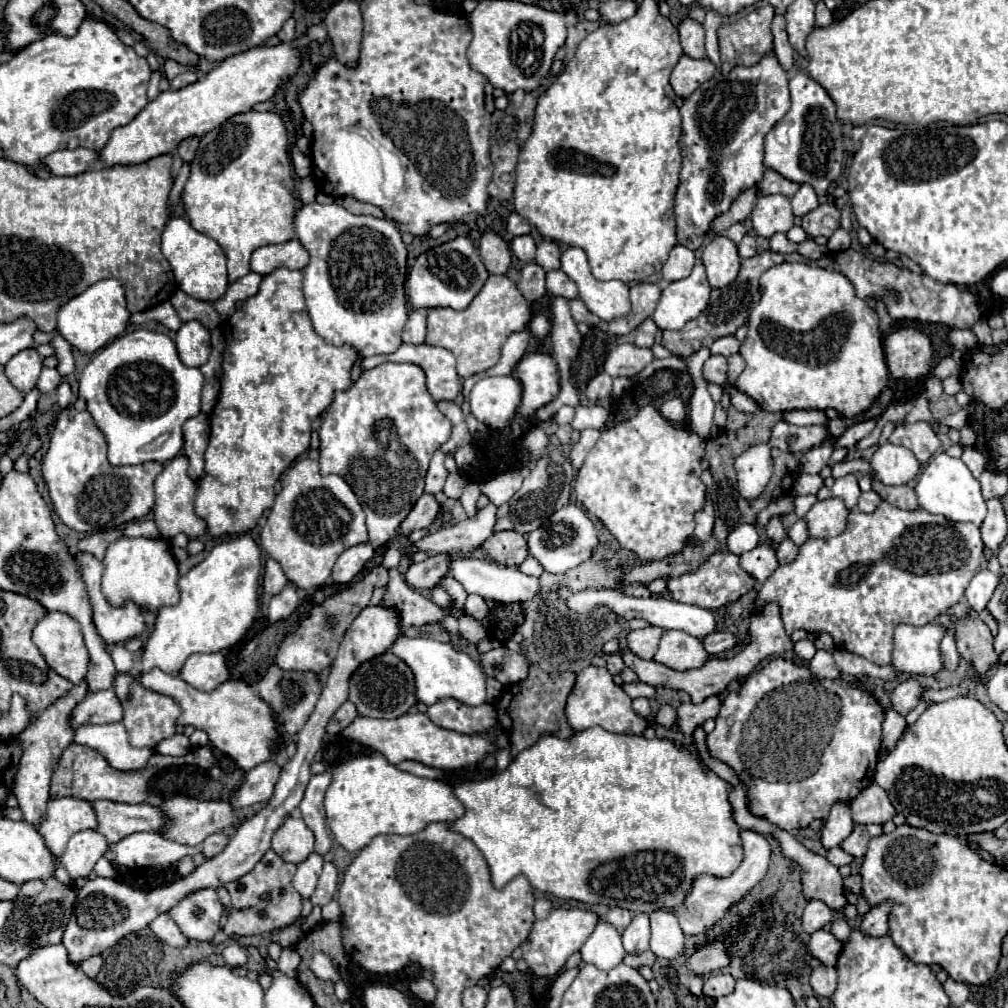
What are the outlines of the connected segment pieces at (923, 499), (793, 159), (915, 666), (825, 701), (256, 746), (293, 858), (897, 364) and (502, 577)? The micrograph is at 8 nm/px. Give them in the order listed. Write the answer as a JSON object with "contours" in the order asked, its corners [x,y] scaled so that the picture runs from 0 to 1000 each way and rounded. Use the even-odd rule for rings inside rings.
{"contours":[[[[939,449],[924,453],[924,457],[920,459],[920,463],[912,473],[908,489],[912,493],[914,505],[938,511],[941,517],[961,517],[973,521],[979,511],[979,499],[973,491],[973,479],[963,471],[961,463],[953,455],[941,453]]],[[[795,68],[783,78],[783,92],[785,108],[773,122],[769,122],[773,130],[769,132],[767,126],[759,136],[759,166],[769,168],[785,180],[801,182],[809,186],[811,193],[816,193],[836,166],[836,138],[834,122],[828,114],[828,102],[822,92]]],[[[926,618],[910,624],[902,620],[890,620],[886,628],[884,662],[890,668],[930,670],[936,662],[932,650],[932,636],[936,628],[938,622]]],[[[771,652],[767,656],[763,656],[755,666],[743,670],[743,674],[735,680],[733,686],[727,686],[721,689],[721,693],[715,699],[715,705],[711,709],[711,719],[707,723],[707,727],[701,729],[701,741],[705,745],[707,751],[715,753],[717,757],[725,759],[731,769],[735,771],[735,775],[741,781],[743,787],[743,799],[745,799],[745,807],[759,811],[763,816],[771,818],[773,822],[785,824],[785,822],[797,822],[801,820],[807,813],[818,813],[822,809],[822,803],[828,795],[844,795],[848,789],[852,789],[852,785],[856,785],[860,779],[866,777],[866,769],[868,769],[868,759],[872,753],[872,741],[874,741],[874,719],[878,713],[878,705],[874,701],[874,697],[868,693],[866,688],[848,682],[836,674],[809,674],[805,664],[797,658],[789,658],[787,654],[777,654]],[[733,753],[739,755],[743,765],[733,765]]],[[[154,664],[150,668],[140,670],[140,678],[150,686],[172,691],[182,703],[180,711],[176,713],[176,719],[191,719],[193,723],[203,725],[207,729],[207,735],[217,745],[231,751],[233,757],[241,765],[247,765],[253,759],[265,755],[269,751],[275,751],[271,741],[281,735],[281,727],[277,723],[271,703],[259,691],[253,689],[251,682],[245,676],[227,674],[225,678],[221,678],[221,682],[215,682],[213,686],[203,688],[203,686],[189,682],[188,678],[182,678],[180,672],[166,670],[166,668]]],[[[287,809],[283,816],[273,824],[269,842],[281,854],[297,858],[311,846],[311,836],[313,836],[313,830],[303,820],[301,813]]],[[[894,324],[876,338],[878,356],[888,376],[912,376],[924,370],[926,342],[924,336],[906,324]]],[[[447,551],[445,553],[445,568],[451,572],[463,588],[473,588],[481,594],[491,594],[497,598],[521,598],[533,592],[537,586],[535,572],[527,572],[517,568],[513,563],[499,563],[487,557],[477,557],[477,555],[463,555],[457,551]]]]}

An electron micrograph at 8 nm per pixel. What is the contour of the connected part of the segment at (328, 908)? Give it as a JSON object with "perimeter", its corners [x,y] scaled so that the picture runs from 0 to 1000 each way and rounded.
{"perimeter":[[[328,894],[320,900],[320,912],[322,914],[338,914],[338,900],[334,894]]]}

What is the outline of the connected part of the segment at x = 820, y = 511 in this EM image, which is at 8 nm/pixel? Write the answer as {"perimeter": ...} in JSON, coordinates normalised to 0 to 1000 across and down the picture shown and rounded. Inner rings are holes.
{"perimeter":[[[824,493],[818,497],[811,497],[803,509],[801,509],[801,523],[805,533],[824,535],[828,531],[834,531],[840,523],[842,505],[838,503],[836,495]]]}

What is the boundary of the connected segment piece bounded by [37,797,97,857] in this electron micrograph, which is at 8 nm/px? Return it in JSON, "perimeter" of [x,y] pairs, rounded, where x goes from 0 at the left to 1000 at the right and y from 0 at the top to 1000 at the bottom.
{"perimeter":[[[55,791],[49,793],[47,807],[41,811],[37,824],[45,830],[45,836],[53,848],[61,850],[72,826],[94,820],[96,811],[86,795],[74,791]]]}

